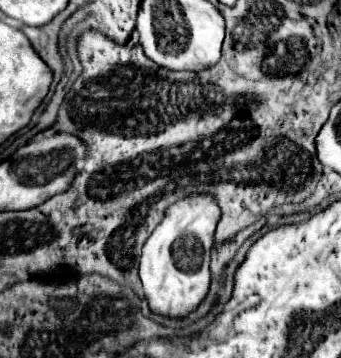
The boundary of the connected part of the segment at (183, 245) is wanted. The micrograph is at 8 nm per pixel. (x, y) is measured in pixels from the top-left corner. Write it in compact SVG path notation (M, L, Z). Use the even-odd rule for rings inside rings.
M210 192L184 196L166 208L162 222L146 240L140 256L140 280L154 314L186 316L204 300L210 286L208 264L220 212L218 200Z

